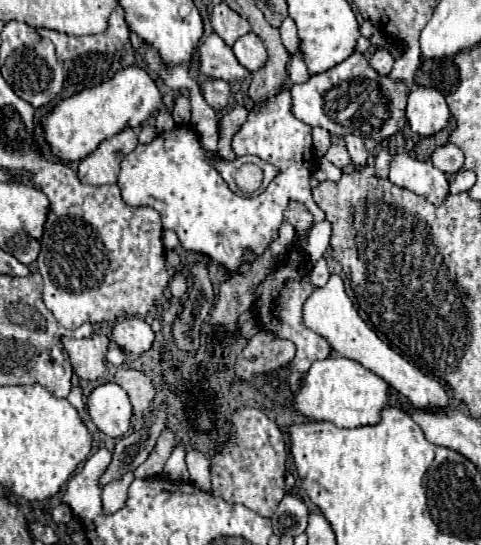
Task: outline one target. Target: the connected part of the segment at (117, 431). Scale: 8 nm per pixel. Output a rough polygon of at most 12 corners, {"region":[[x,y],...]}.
{"region":[[116,383],[90,391],[88,413],[108,437],[130,427],[132,405]]}

